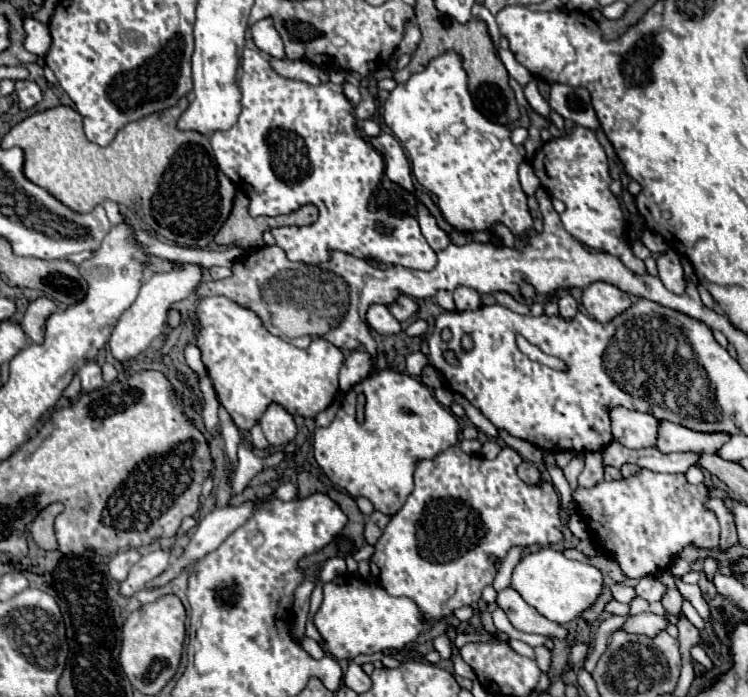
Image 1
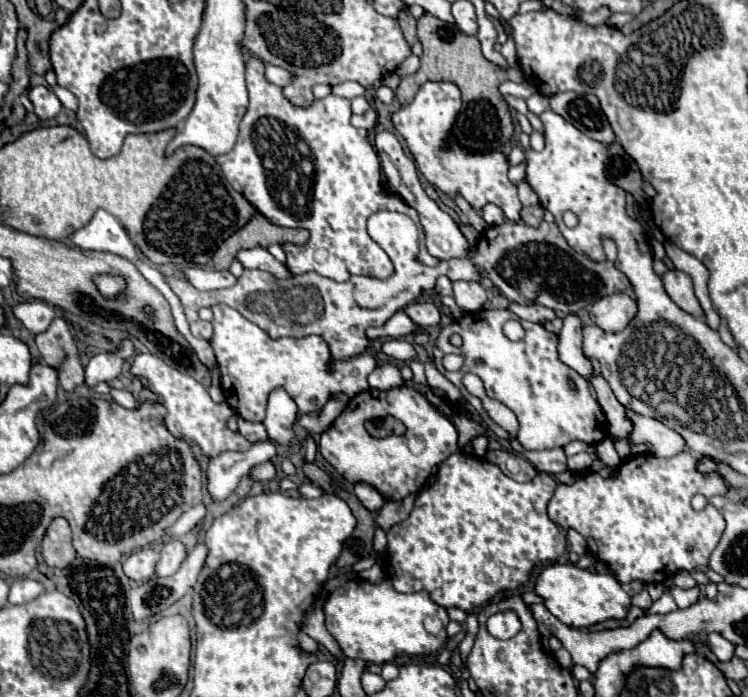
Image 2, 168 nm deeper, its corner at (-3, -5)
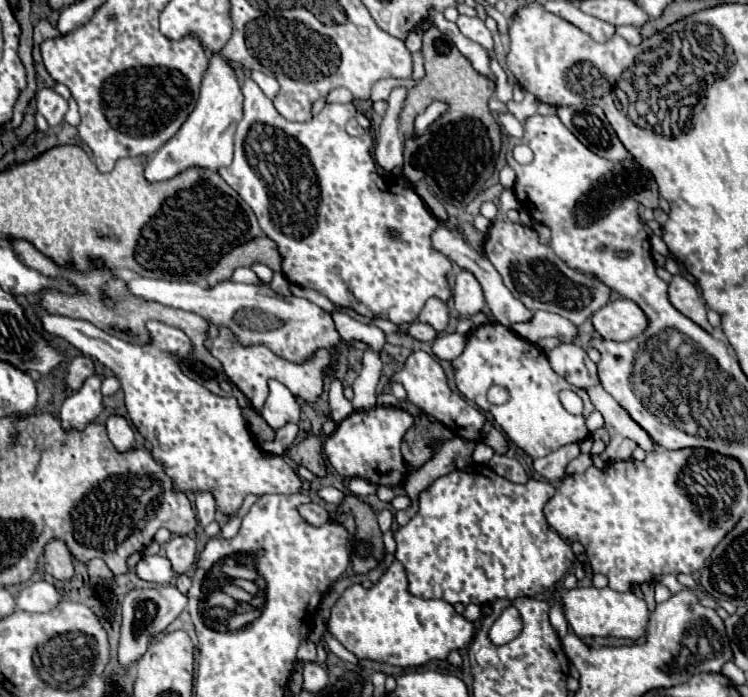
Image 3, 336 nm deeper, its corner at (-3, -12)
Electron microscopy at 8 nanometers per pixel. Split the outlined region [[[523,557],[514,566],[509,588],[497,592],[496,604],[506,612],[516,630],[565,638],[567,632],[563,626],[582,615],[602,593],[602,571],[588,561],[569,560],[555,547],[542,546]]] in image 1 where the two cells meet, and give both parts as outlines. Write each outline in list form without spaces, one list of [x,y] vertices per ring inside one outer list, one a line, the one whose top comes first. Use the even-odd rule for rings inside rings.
[[[542,546],[537,552],[523,556],[514,566],[510,588],[518,592],[528,606],[552,622],[564,626],[583,614],[602,593],[604,585],[601,570],[588,561],[569,560],[555,547]]]
[[[504,588],[497,592],[496,604],[504,612],[516,630],[531,634],[542,634],[547,637],[565,638],[566,629],[538,614],[536,609],[528,606],[526,601],[512,588]]]

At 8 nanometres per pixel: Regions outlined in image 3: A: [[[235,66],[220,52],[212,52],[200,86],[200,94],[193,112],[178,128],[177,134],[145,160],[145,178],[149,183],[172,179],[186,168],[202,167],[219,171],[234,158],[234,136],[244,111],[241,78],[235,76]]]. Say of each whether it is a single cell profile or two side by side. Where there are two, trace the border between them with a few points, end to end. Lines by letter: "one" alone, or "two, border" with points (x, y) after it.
A: one

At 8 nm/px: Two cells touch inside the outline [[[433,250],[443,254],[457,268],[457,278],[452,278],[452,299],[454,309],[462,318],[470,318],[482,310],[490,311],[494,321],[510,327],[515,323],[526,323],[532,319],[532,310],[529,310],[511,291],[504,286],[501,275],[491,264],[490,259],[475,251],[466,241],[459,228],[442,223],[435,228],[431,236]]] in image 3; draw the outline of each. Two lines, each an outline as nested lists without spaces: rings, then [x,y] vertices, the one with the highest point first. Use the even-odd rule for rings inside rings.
[[[445,222],[442,223],[432,233],[431,243],[433,250],[448,258],[457,270],[463,269],[473,273],[473,276],[477,278],[483,289],[486,310],[490,311],[492,317],[494,317],[494,321],[510,327],[515,323],[526,323],[529,319],[532,319],[532,310],[529,310],[520,300],[517,300],[517,297],[513,296],[511,291],[504,286],[501,275],[494,268],[493,264],[491,264],[490,259],[484,253],[475,251],[466,241],[459,228],[450,227]]]
[[[457,270],[457,278],[452,278],[452,299],[454,309],[462,318],[470,318],[486,309],[486,300],[477,278],[468,270]]]

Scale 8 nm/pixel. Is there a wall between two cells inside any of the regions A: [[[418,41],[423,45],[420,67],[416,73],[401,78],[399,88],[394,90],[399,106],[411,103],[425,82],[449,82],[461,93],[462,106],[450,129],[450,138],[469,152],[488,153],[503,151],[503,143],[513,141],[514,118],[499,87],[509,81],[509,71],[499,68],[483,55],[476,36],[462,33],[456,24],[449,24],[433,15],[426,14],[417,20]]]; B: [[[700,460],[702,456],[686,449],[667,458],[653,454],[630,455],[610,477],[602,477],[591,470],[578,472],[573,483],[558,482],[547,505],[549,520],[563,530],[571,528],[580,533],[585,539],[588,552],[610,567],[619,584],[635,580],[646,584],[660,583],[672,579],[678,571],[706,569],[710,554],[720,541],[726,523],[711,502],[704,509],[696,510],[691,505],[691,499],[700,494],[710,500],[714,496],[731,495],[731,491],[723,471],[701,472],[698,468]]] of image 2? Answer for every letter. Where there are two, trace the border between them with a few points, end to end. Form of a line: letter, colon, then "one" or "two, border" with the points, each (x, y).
A: one
B: one

